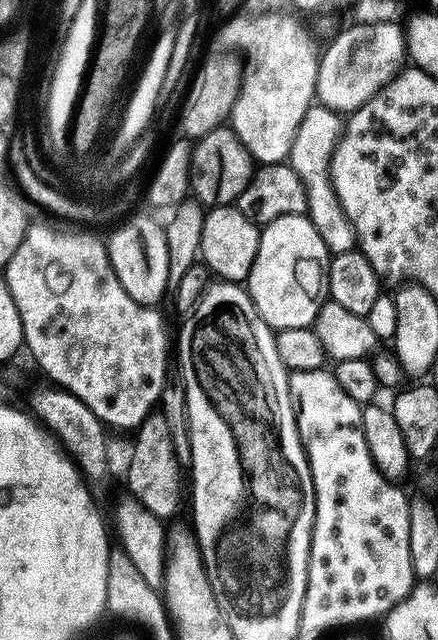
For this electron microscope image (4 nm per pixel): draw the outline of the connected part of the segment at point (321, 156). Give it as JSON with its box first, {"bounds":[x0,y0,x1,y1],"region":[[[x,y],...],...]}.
{"bounds":[287,105,357,255],"region":[[[323,105],[308,107],[302,117],[302,125],[298,125],[298,133],[292,142],[292,151],[287,157],[294,173],[302,177],[302,185],[306,185],[307,217],[314,225],[314,229],[318,229],[318,237],[322,237],[332,255],[346,253],[357,246],[356,233],[342,209],[340,198],[332,184],[332,155],[336,152],[345,126],[341,112],[332,111]]]}

